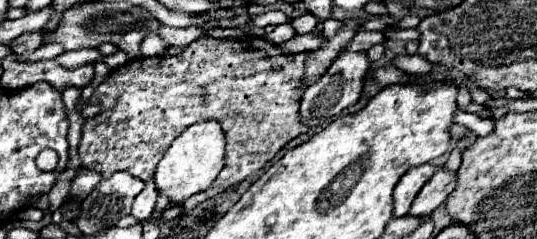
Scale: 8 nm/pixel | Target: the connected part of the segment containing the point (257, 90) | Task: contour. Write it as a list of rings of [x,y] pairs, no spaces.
[[[250,35],[234,41],[200,37],[182,55],[128,61],[94,89],[92,97],[100,103],[102,113],[84,121],[78,147],[80,161],[104,179],[116,171],[126,171],[148,181],[170,143],[186,127],[198,119],[214,117],[226,135],[226,167],[208,189],[183,203],[182,216],[188,215],[198,204],[242,183],[274,159],[286,143],[308,131],[298,119],[304,91],[298,85],[304,75],[304,61],[306,53],[288,57],[280,53],[280,47]]]

